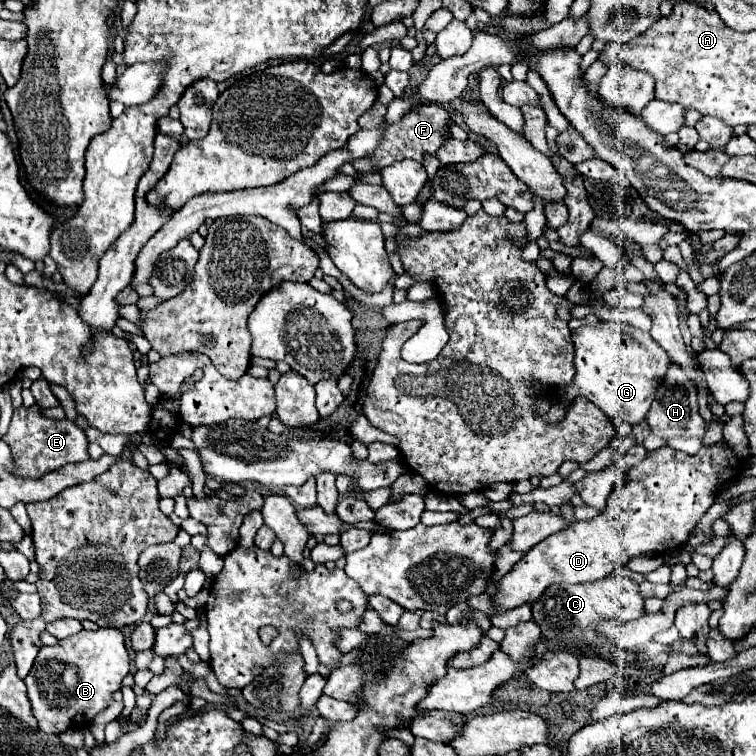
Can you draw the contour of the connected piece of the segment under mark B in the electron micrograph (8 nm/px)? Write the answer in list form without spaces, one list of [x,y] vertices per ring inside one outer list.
[[[100,628],[96,632],[82,630],[72,638],[60,640],[58,646],[42,646],[28,678],[24,680],[28,688],[28,698],[32,702],[32,712],[40,724],[40,730],[46,734],[62,734],[68,728],[78,728],[94,720],[102,710],[106,710],[112,704],[112,694],[120,688],[128,672],[130,658],[124,646],[124,634],[118,628]]]

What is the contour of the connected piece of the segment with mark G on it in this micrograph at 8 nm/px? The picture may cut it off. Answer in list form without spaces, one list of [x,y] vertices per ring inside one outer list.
[[[598,320],[576,328],[572,332],[572,342],[576,350],[576,376],[570,386],[574,386],[576,396],[588,398],[610,418],[624,420],[632,426],[642,422],[654,400],[656,384],[666,374],[666,350],[662,350],[648,332],[614,320]]]

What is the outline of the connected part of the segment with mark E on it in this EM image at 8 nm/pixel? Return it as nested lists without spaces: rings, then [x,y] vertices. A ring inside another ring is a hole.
[[[20,406],[14,410],[10,428],[2,436],[2,440],[10,446],[14,462],[16,462],[16,476],[26,478],[42,478],[46,472],[58,470],[68,462],[82,462],[88,460],[88,440],[86,434],[72,422],[72,420],[50,420],[40,414],[40,406]]]

